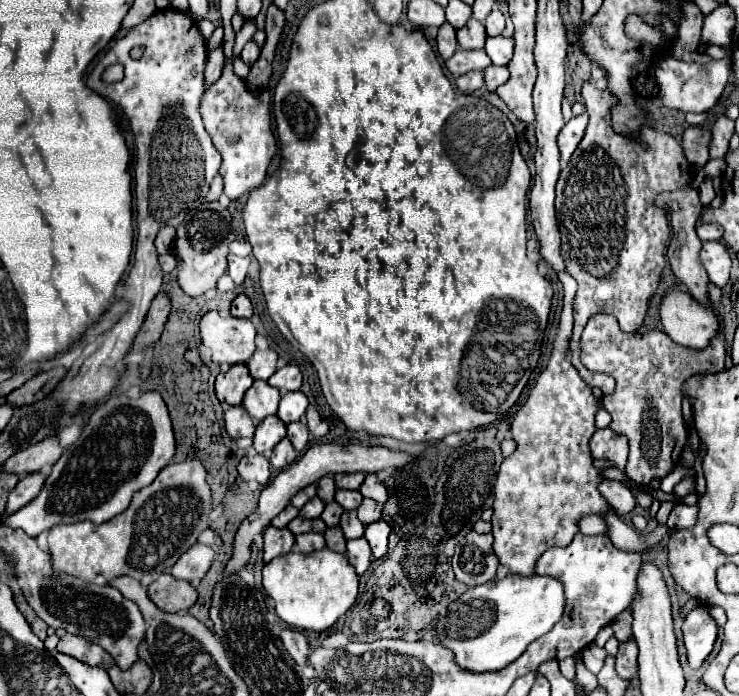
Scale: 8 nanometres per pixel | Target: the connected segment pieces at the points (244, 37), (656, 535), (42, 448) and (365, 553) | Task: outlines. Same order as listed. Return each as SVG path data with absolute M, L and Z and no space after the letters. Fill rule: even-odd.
M247 19L247 21L245 21L245 25L243 25L243 29L237 33L233 55L239 55L239 53L241 53L241 49L243 49L243 45L245 45L253 35L255 35L255 23Z
M605 511L603 515L603 521L605 521L605 525L607 525L607 535L609 535L609 539L615 543L615 547L619 547L619 549L633 549L633 551L645 551L647 547L651 547L651 545L657 545L663 537L665 537L665 533L667 533L667 525L659 525L659 527L655 527L655 531L651 533L651 535L637 535L629 525L625 525L623 521L621 521L621 517L615 513L615 511Z
M53 435L53 437L47 437L39 443L35 443L35 445L25 447L23 451L17 451L3 465L11 473L27 475L27 473L41 471L45 465L53 465L61 453L63 453L63 447L59 443L59 437Z
M365 537L347 541L347 557L357 569L357 575L363 575L371 565L371 547Z

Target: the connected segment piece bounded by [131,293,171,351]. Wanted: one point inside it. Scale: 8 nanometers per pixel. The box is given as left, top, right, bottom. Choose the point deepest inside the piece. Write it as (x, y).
(149, 333)

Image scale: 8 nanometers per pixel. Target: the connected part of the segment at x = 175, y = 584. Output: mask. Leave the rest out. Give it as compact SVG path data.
M161 573L151 585L149 585L149 597L151 601L167 613L187 611L197 601L197 589L187 583L179 581L169 573Z

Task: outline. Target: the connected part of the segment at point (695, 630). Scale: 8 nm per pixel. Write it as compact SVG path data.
M699 605L691 609L683 623L683 643L691 669L699 669L705 657L711 653L717 639L717 625L709 613L709 607Z

